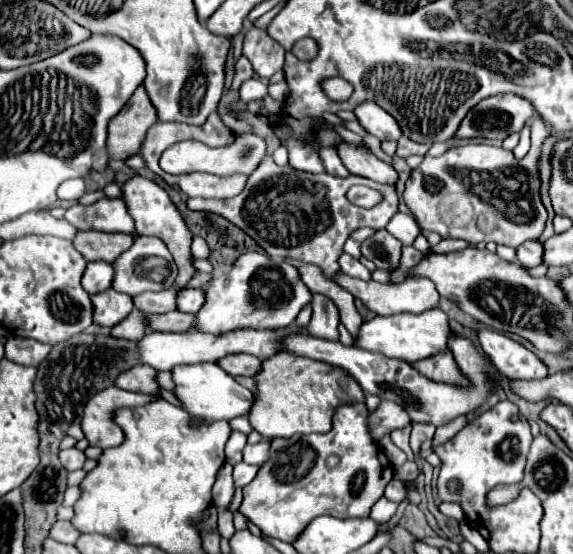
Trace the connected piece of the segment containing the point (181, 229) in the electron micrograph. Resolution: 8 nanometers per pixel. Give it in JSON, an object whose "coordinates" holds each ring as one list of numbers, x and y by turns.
{"coordinates":[[134,176,130,178,124,186,122,186,122,202,126,204,126,208,130,210,130,216,134,220,136,232,138,234,146,234,146,236,158,236,166,242,168,250,172,252,176,266,178,266,178,280,176,280,176,288,182,288,194,274,194,268,190,264,190,240,192,234,186,228,180,212,176,210,176,206,172,204,168,192,164,188,160,188,156,182,144,178,144,176]]}

